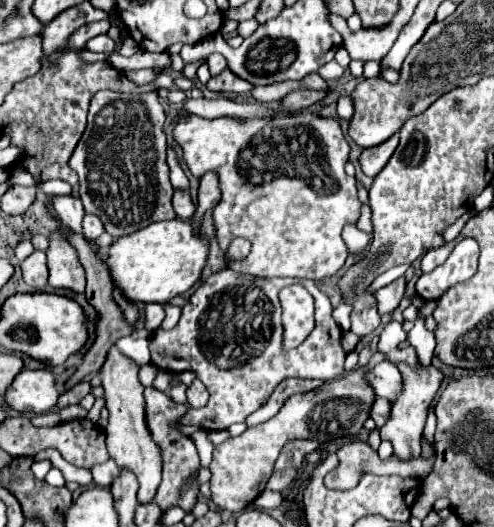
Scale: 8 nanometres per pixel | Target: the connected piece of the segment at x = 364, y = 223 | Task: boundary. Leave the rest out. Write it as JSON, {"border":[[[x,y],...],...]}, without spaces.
{"border":[[[361,204],[361,216],[357,222],[358,228],[369,235],[372,235],[371,210],[367,204]]]}

